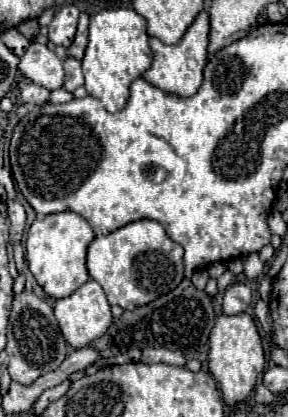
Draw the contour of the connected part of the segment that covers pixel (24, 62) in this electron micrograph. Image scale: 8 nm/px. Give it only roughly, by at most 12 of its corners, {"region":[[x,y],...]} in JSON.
{"region":[[39,42],[19,62],[25,78],[47,90],[65,76],[57,54]]}

